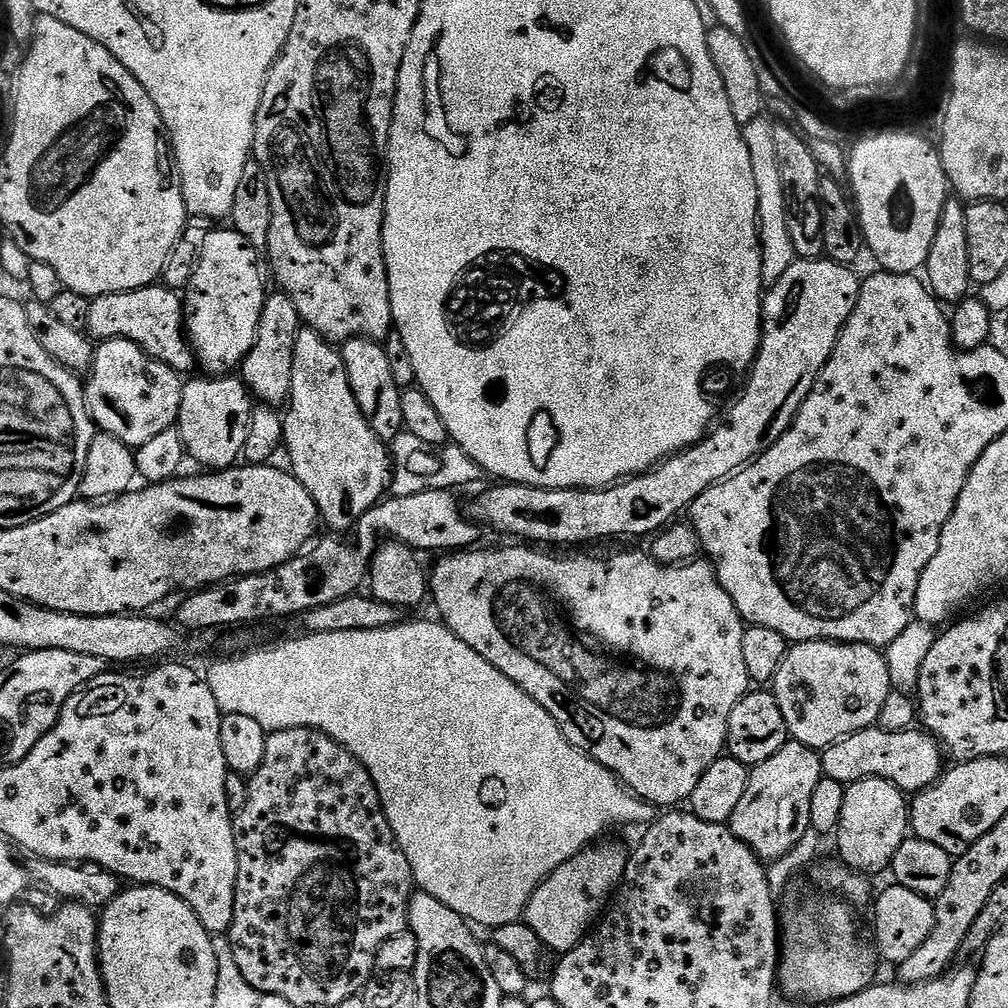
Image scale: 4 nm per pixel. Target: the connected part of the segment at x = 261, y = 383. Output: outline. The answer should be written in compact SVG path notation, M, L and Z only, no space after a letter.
M279 290L273 292L273 296L271 293L264 301L256 341L242 365L242 379L259 403L284 406L292 395L294 346L296 335L299 334L302 325L298 310L294 310L294 302L290 297Z

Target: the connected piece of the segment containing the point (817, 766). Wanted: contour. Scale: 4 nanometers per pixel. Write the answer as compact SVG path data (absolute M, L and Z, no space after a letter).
M789 739L774 758L766 758L766 762L755 765L749 771L746 798L738 802L730 827L733 834L761 861L771 862L788 856L811 829L810 798L814 798L814 786L818 786L824 776L820 757L817 749Z

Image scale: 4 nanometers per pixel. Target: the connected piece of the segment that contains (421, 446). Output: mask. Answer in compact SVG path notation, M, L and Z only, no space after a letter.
M399 432L390 442L392 453L392 482L390 492L393 496L422 494L423 492L452 492L464 488L482 476L482 470L465 452L449 442L437 447L422 442L409 432Z

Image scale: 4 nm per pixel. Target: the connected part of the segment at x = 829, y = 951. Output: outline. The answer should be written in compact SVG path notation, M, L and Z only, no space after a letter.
M839 899L833 904L824 900L804 900L782 916L782 947L778 961L778 984L792 1000L805 1000L808 1004L831 1005L833 1000L845 1000L862 990L871 988L876 976L878 956L873 945L864 941L860 924L856 921L853 905Z

